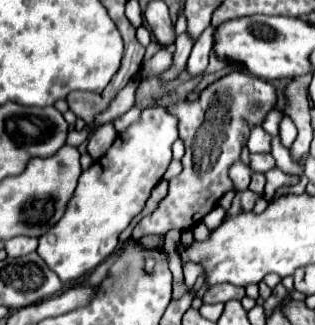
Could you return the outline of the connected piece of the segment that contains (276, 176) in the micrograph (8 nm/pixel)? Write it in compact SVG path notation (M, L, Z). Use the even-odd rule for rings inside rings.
M279 168L269 170L269 172L265 174L265 178L267 178L267 184L265 184L265 198L267 198L269 202L271 202L273 194L275 194L275 190L277 190L279 186L285 186L285 184L297 184L297 182L299 182L297 176L289 176L289 174L281 172Z

